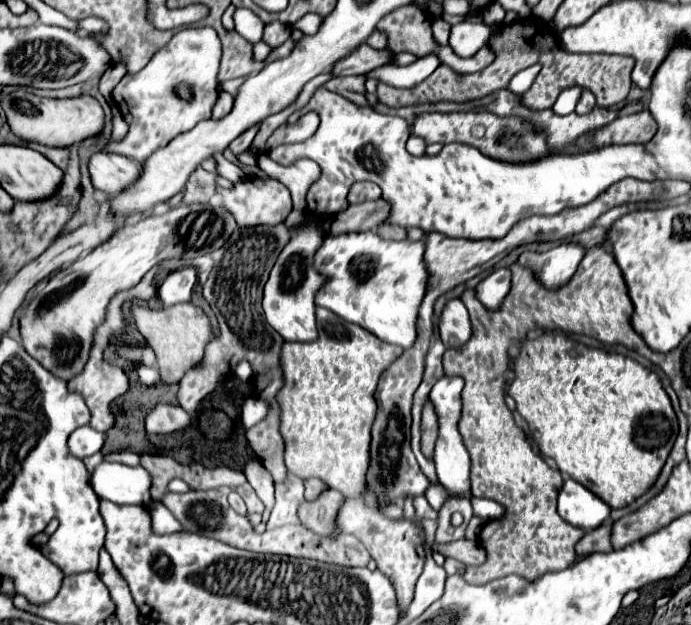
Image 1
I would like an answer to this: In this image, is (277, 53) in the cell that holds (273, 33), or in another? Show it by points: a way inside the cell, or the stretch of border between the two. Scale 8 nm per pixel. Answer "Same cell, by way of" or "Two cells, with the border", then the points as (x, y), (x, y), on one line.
Two cells, with the border (273, 49), (282, 46), (289, 38), (291, 38)

